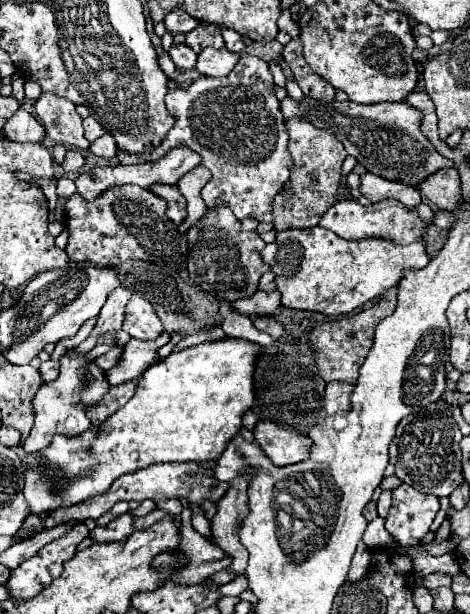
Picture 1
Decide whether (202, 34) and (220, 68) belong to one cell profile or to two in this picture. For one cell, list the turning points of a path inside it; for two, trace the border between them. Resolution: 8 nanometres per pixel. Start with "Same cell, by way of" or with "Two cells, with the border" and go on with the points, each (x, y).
Two cells, with the border (198, 54), (201, 53), (203, 49), (209, 47), (214, 47), (215, 49), (222, 49), (225, 46)

